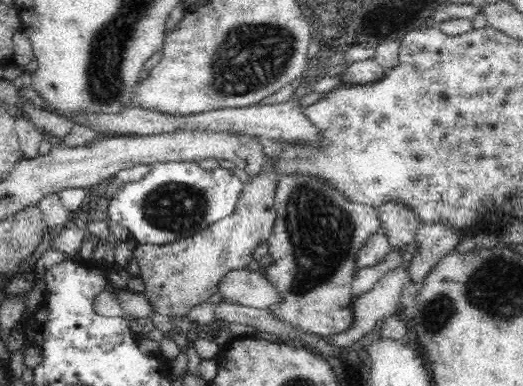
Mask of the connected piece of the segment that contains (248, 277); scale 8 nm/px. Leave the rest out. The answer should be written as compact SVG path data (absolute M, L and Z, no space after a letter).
M249 269L227 273L220 282L218 293L230 303L271 310L280 303L279 291L260 271Z

